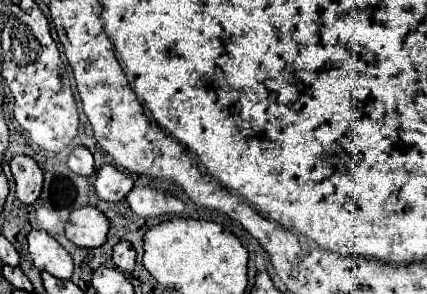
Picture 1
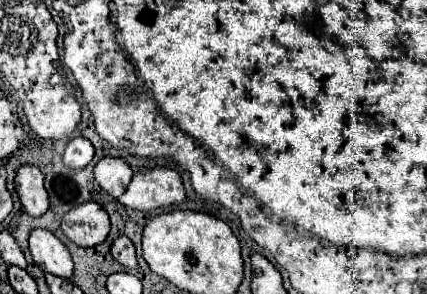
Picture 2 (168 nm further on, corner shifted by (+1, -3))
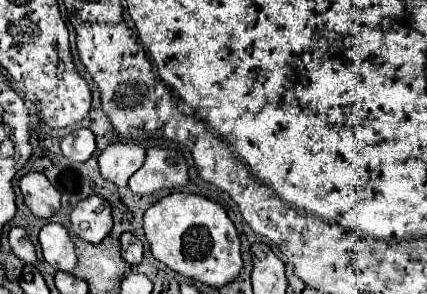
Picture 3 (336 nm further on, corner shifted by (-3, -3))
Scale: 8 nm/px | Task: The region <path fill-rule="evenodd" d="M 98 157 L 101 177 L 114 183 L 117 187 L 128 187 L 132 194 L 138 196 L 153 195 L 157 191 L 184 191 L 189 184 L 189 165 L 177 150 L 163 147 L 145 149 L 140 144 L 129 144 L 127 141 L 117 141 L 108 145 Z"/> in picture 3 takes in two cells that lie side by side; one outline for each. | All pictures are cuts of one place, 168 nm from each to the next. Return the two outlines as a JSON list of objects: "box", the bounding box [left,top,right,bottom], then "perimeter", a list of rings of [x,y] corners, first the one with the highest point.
[{"box":[98,141,147,187],"perimeter":[[[117,141],[98,157],[101,177],[117,187],[127,187],[128,180],[144,164],[147,149],[140,144]]]},{"box":[127,147,189,196],"perimeter":[[[163,147],[147,149],[142,167],[130,177],[127,187],[138,196],[153,195],[157,191],[184,191],[189,184],[189,165],[177,150]]]}]

